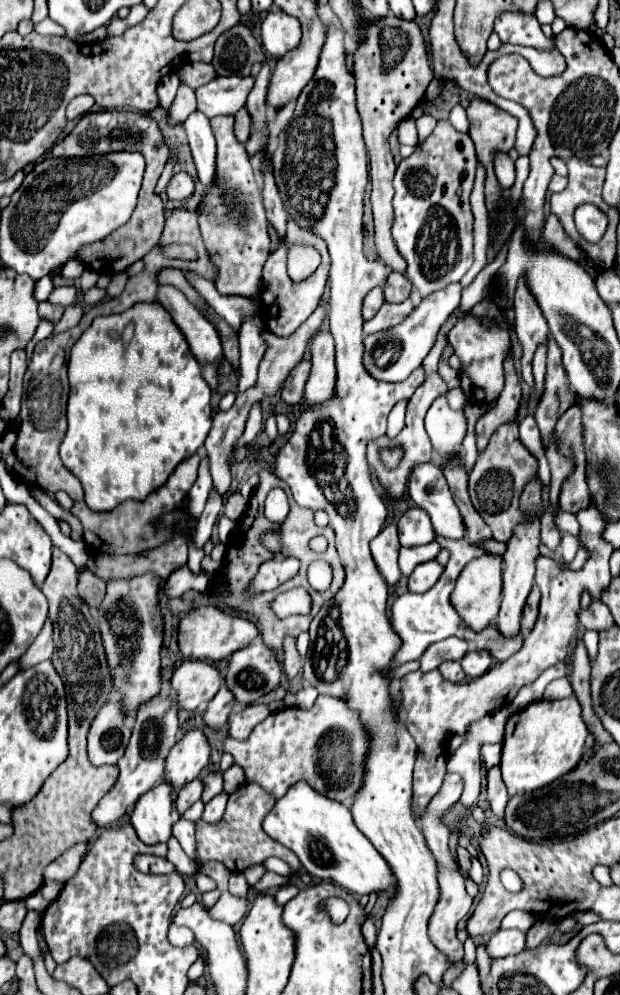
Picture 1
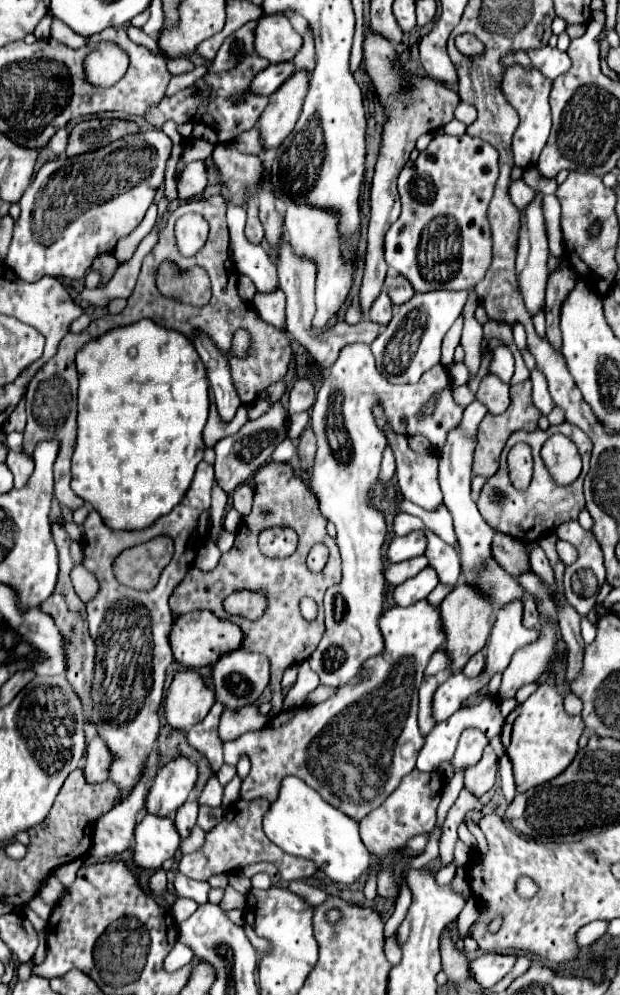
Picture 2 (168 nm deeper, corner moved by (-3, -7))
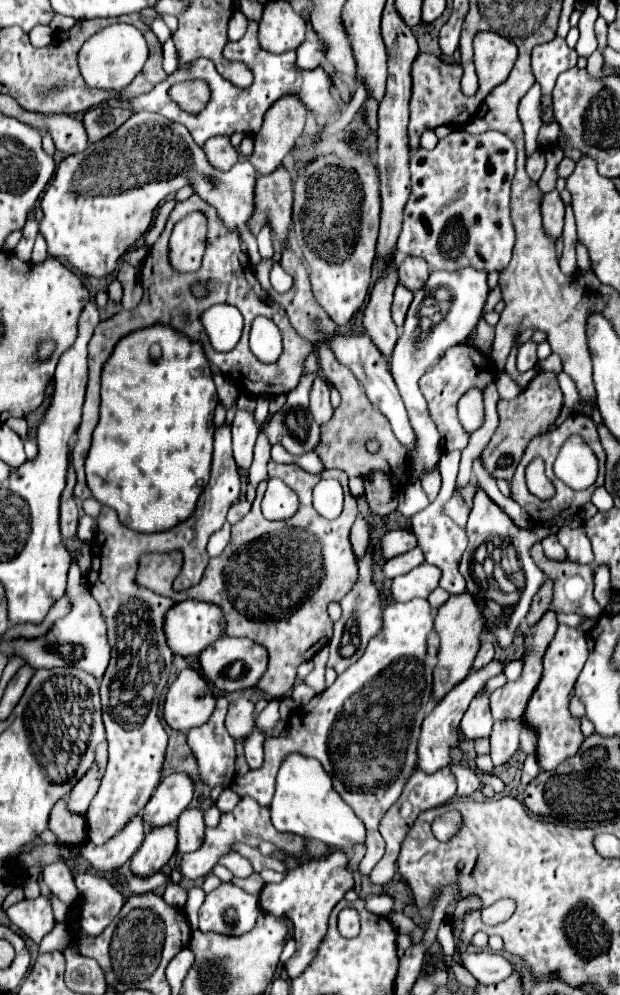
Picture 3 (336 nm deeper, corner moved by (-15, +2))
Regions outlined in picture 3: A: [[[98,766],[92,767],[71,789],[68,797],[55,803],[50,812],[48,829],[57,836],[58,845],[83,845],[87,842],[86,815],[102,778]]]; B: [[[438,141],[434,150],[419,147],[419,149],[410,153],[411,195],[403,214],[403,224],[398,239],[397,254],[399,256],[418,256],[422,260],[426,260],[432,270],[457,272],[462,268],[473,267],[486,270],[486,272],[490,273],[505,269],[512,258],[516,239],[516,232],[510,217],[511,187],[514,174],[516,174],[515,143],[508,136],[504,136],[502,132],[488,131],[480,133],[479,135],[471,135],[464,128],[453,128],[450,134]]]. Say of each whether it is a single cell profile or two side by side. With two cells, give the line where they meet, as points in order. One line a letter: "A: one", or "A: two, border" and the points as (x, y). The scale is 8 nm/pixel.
A: two, border (67, 798), (66, 807), (85, 819)
B: one

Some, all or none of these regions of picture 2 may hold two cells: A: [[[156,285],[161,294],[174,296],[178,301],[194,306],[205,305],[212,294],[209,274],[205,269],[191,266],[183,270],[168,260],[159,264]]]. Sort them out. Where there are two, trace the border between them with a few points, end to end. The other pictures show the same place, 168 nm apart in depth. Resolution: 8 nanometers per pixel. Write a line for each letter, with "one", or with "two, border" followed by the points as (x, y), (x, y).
A: one

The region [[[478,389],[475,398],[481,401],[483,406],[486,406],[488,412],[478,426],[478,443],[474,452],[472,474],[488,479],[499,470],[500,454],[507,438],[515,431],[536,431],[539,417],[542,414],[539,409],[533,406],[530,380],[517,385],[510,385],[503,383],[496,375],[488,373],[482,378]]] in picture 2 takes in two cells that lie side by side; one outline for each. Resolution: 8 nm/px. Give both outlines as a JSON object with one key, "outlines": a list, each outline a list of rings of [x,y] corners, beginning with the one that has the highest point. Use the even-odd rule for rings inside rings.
{"outlines":[[[[485,375],[475,398],[486,406],[488,413],[503,414],[510,405],[510,384],[503,383],[496,375]]],[[[530,380],[523,383],[510,385],[510,405],[503,414],[493,415],[488,413],[478,426],[478,443],[474,452],[472,474],[480,475],[485,479],[492,477],[499,470],[500,454],[507,442],[507,438],[515,431],[532,432],[538,429],[537,423],[541,417],[541,411],[532,403],[532,384]]]]}

